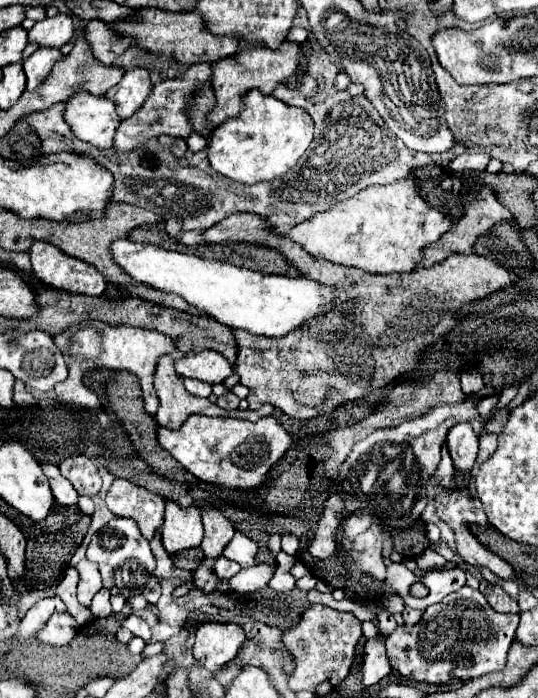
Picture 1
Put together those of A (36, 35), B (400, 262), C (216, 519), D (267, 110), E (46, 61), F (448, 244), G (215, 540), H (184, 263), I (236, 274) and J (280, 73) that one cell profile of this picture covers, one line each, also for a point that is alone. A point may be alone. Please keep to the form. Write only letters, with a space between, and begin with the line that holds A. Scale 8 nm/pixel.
A
B
C G
D
E
F
H I
J

